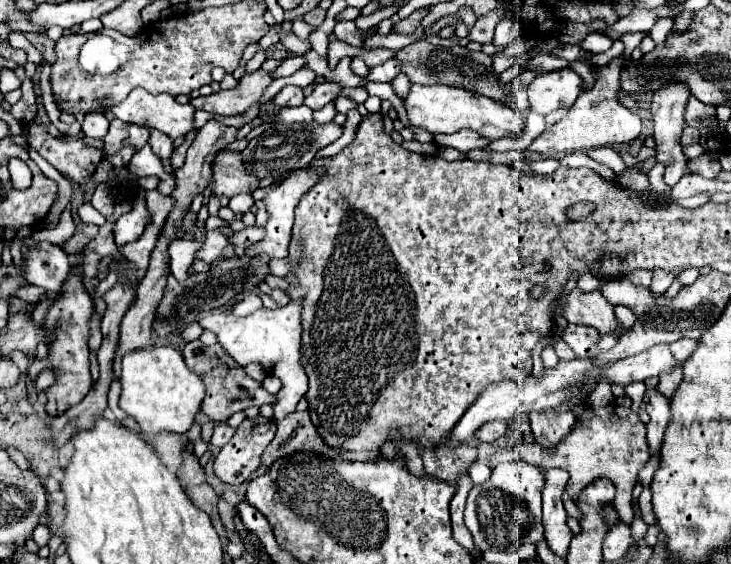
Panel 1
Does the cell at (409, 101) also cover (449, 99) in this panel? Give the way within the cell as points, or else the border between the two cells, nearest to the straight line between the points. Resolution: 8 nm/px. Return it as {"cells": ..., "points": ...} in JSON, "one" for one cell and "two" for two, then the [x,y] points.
{"cells":"one","points":[[429,106]]}

